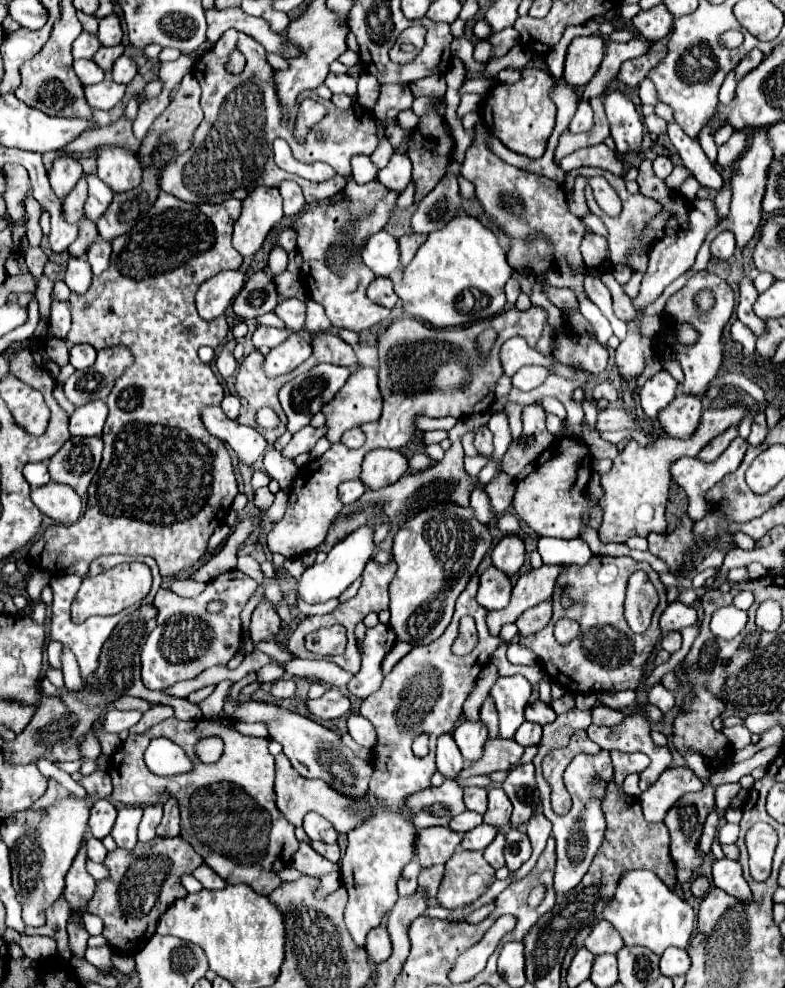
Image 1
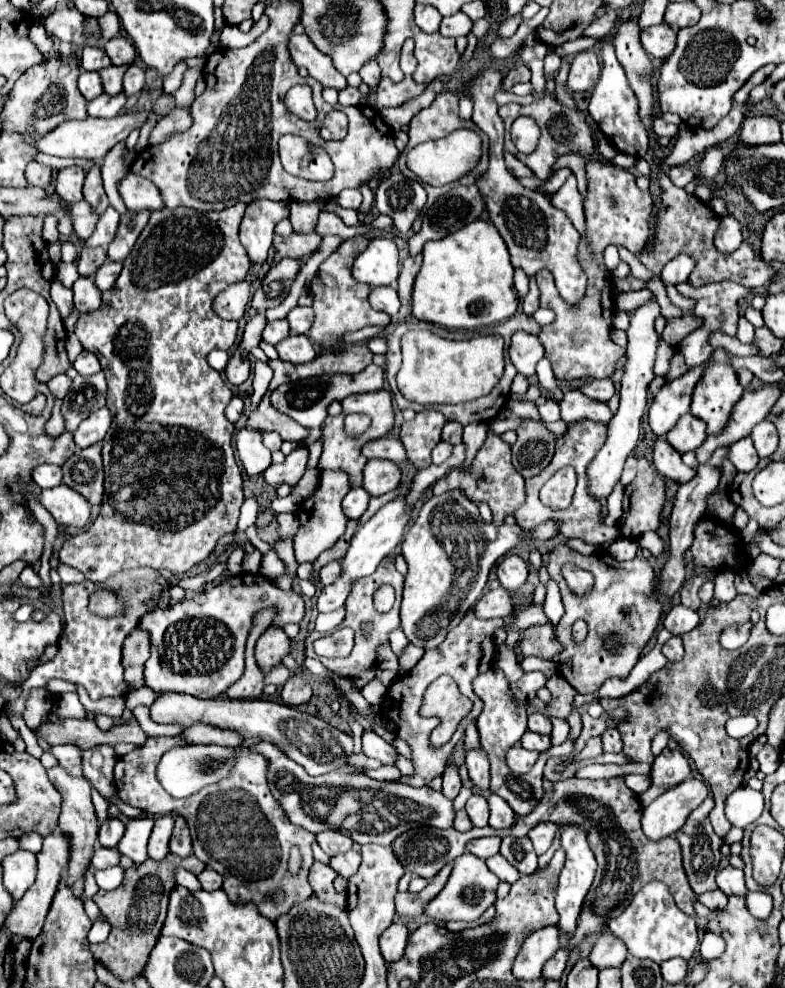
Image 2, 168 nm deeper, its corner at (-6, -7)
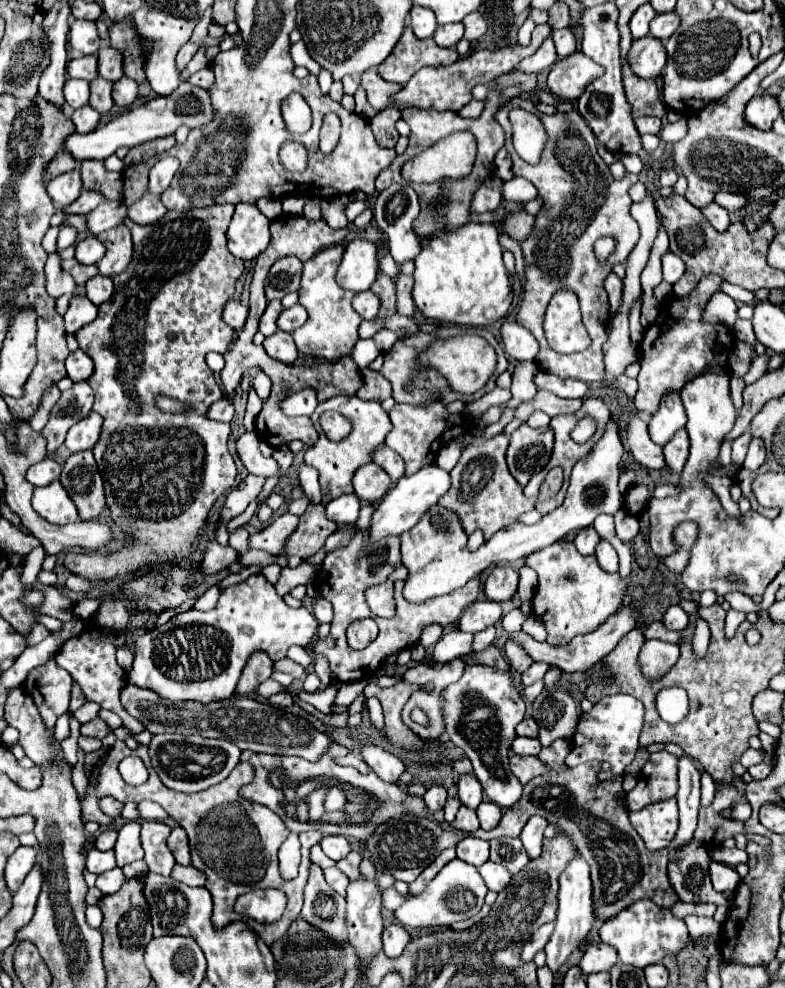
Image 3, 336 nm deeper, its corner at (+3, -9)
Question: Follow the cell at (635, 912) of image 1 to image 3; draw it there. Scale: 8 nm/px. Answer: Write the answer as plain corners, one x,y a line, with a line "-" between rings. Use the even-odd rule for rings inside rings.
641,899
633,903
631,907
623,909
617,917
605,921
603,927
599,929
599,935
603,943
617,949
619,959
623,963
641,967
641,969
647,965
659,963
659,959
667,955
675,957
689,941
689,931
687,931
685,921
677,919
669,909
663,909
649,899

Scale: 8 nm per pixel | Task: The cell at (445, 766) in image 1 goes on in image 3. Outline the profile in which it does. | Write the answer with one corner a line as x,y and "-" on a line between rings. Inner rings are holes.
433,785
433,787
427,789
427,793
423,795
423,801
425,801
425,805
427,805
427,809
429,809
431,813
441,811
443,805
445,805
445,799
447,799
447,791
445,791
443,787
439,787
439,785

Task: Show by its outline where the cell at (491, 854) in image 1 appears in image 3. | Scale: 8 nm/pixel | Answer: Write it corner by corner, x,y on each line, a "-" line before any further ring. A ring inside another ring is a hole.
487,861
479,867
479,873
483,877
483,881
487,883
487,887
495,893
503,891
507,885
509,885
509,879
511,879
511,873
503,867
503,865
497,865
493,861

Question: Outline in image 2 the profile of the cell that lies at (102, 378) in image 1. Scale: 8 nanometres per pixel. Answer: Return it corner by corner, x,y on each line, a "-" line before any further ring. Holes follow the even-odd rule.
104,371
84,377
78,375
70,387
70,391
64,397
62,415
66,419
66,431
74,433
80,421
84,421
90,413
106,405
106,391
108,383
104,377

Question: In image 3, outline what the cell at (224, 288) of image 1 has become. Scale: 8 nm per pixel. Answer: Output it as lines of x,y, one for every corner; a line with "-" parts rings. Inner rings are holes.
229,301
223,309
223,321
233,329
243,329
247,321
247,307
241,305
239,301

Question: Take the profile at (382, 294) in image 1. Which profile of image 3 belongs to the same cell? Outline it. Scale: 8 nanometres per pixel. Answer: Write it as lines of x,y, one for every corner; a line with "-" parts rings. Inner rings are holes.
363,291
363,293
357,293
353,297
353,309
363,319
375,319
379,313
379,305
381,305
381,301
373,291

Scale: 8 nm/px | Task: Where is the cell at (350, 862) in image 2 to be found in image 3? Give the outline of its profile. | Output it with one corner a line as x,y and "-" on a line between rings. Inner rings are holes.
351,851
347,857
343,857
341,861
337,861
337,867
351,879
355,881
359,877
359,865
361,865
363,855
359,851

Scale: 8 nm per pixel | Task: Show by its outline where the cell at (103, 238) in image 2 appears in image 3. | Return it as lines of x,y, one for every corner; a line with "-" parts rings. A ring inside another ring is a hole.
89,237
89,239
83,239
81,243
77,243
75,259
83,265
95,265
103,253
105,253
103,243
97,237

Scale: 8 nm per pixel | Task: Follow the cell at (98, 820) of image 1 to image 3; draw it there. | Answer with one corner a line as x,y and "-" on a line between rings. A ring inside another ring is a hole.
105,829
105,831
101,831
101,833
97,835
95,847
97,847
99,851
109,851
109,849
113,849
115,841
117,841
117,829

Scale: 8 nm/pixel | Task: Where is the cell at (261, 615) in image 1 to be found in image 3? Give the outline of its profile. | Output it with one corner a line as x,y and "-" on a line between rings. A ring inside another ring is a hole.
253,653
247,661
247,667
243,669
243,675
237,683
235,695
249,695
253,693
265,679
269,679
273,673
273,661
267,659
265,653

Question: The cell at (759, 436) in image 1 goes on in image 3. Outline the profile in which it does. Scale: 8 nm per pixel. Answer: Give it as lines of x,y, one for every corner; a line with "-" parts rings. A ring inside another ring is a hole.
753,437
743,467
749,469
749,471
755,471
755,469
759,469
759,467
763,465
763,461
765,461
765,447
763,447
763,441
757,439
757,437

